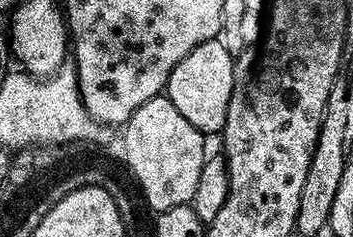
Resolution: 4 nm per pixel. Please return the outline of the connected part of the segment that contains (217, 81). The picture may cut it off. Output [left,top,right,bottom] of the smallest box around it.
[165,38,235,136]

